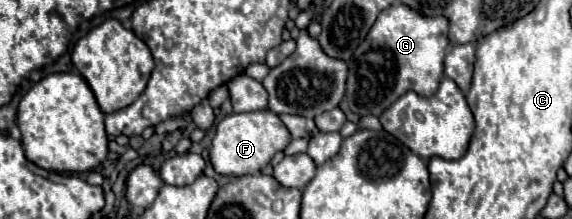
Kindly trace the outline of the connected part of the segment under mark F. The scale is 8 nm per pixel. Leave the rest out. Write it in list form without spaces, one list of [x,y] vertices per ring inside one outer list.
[[[271,109],[253,111],[253,113],[231,113],[217,123],[213,147],[211,147],[211,165],[221,175],[249,175],[261,171],[269,165],[271,157],[277,151],[283,151],[291,141],[291,133],[283,127],[279,115]]]

